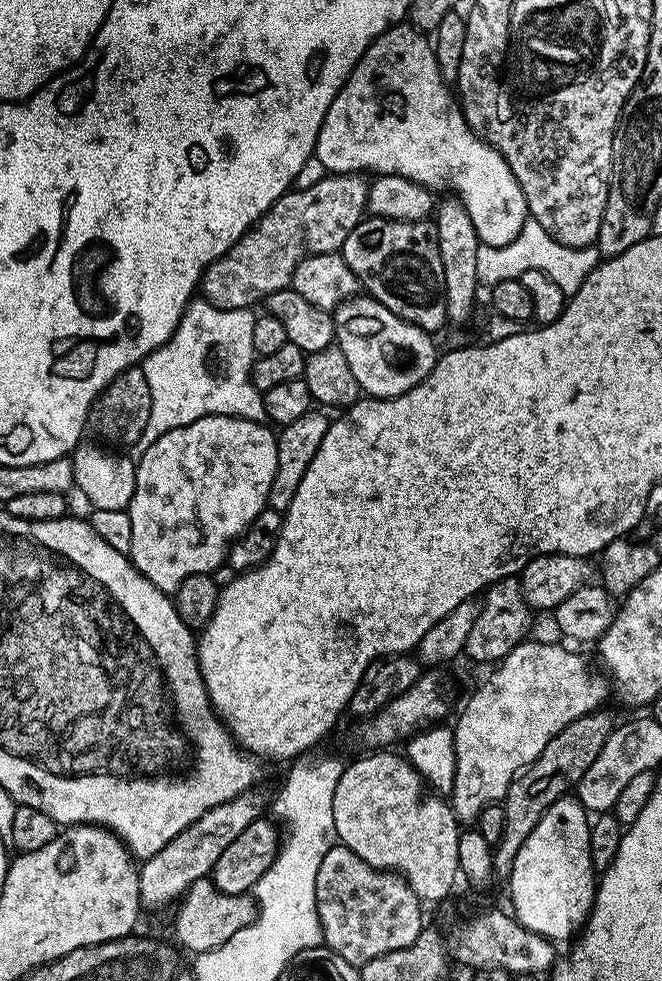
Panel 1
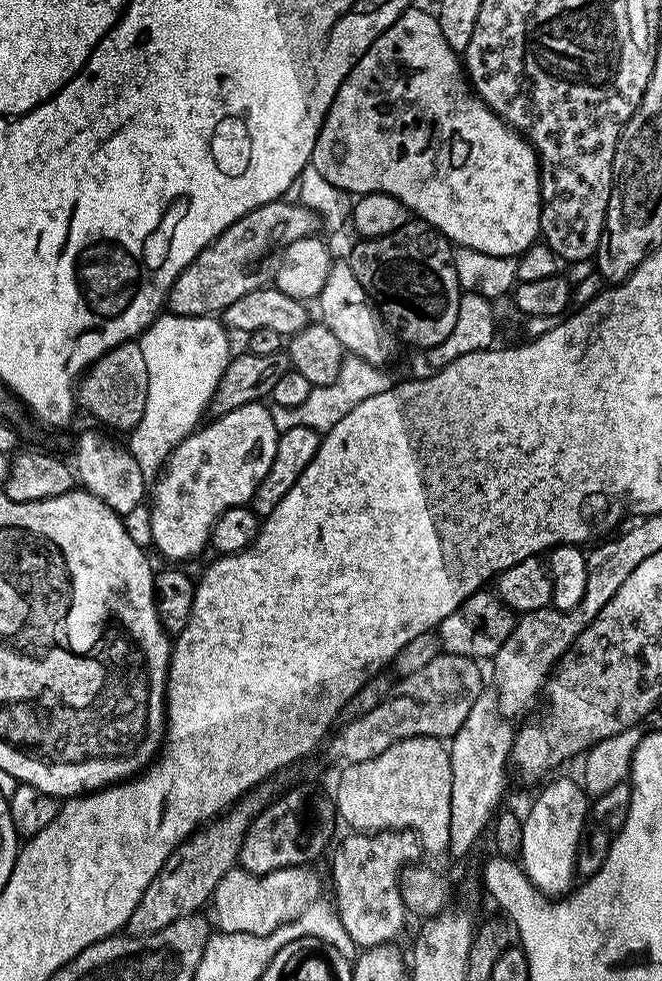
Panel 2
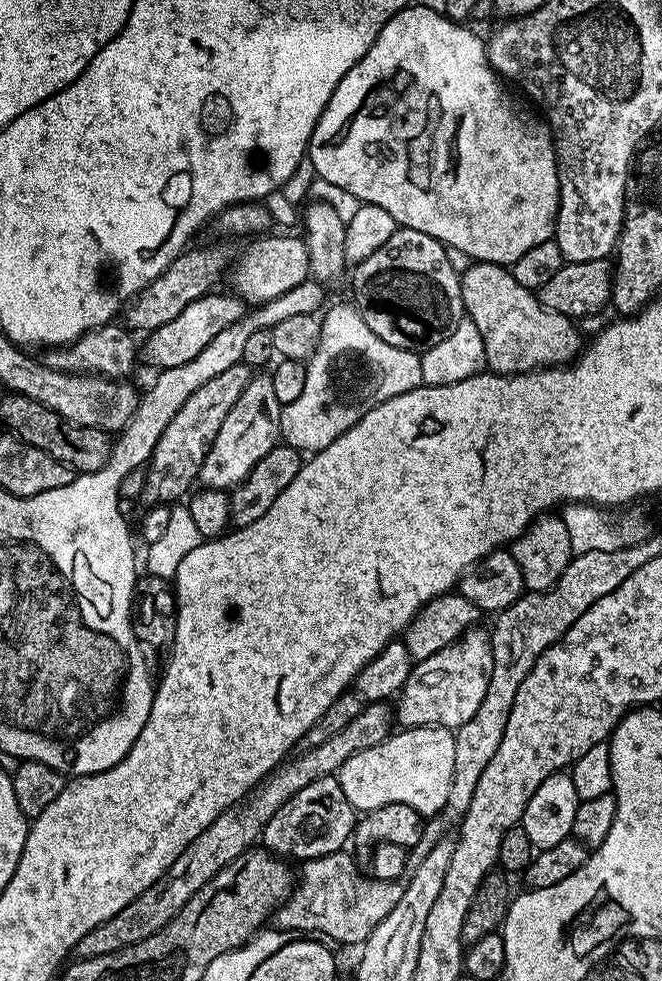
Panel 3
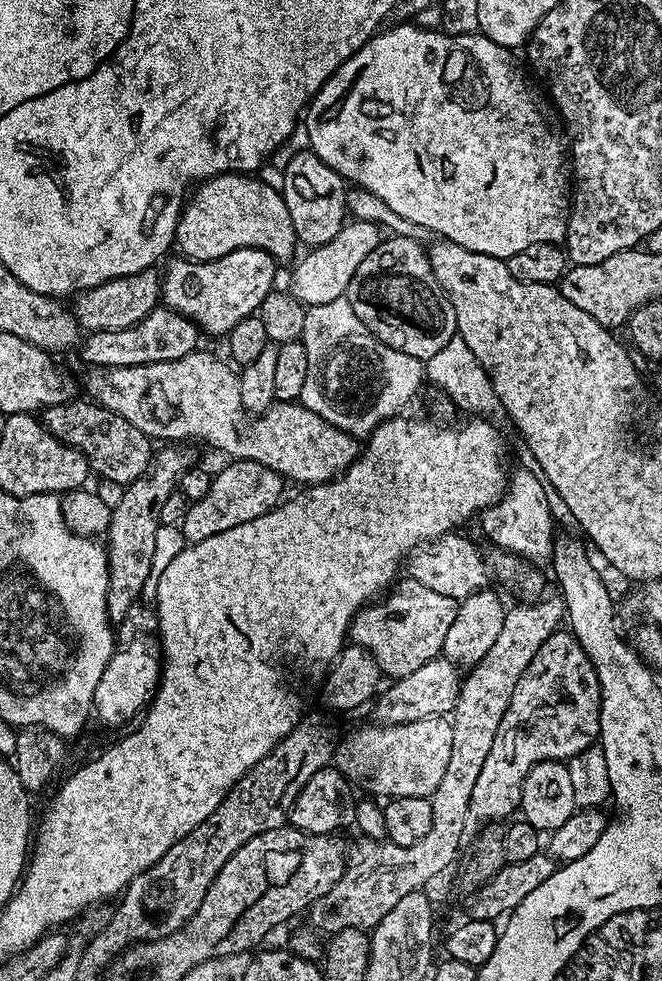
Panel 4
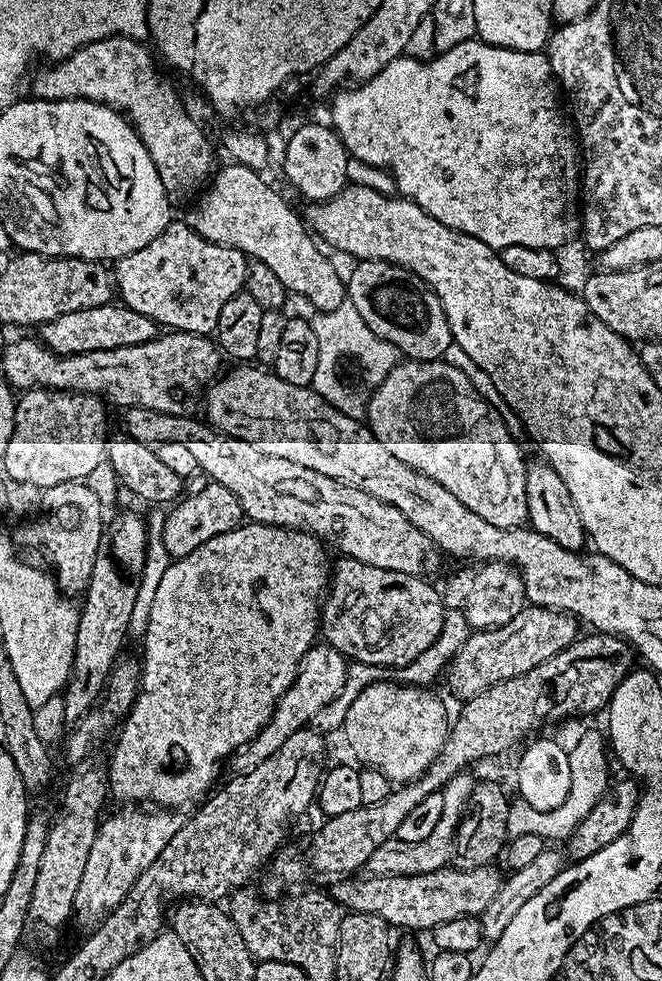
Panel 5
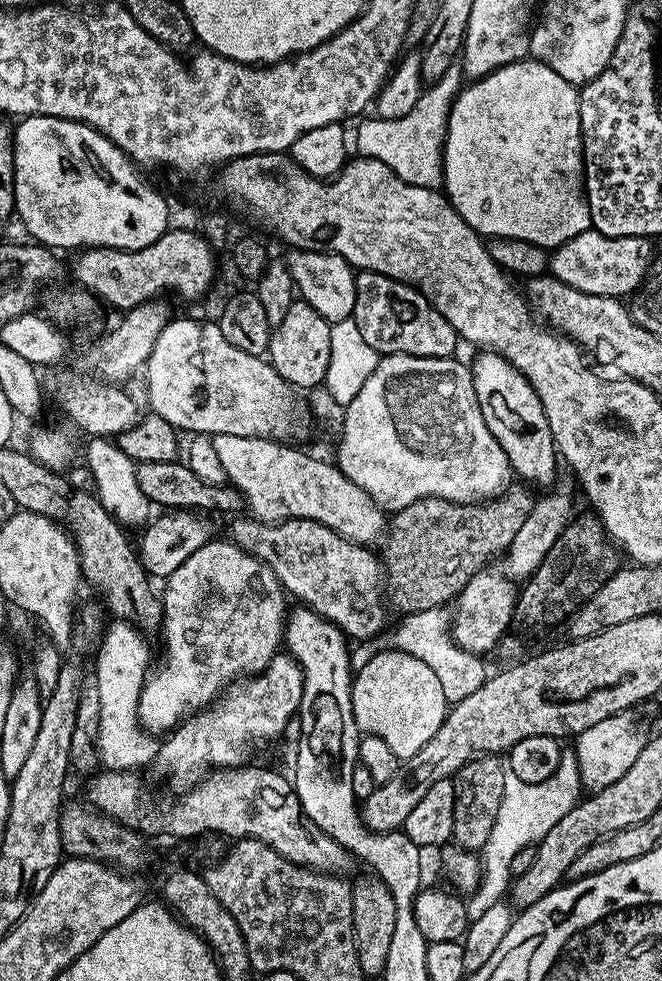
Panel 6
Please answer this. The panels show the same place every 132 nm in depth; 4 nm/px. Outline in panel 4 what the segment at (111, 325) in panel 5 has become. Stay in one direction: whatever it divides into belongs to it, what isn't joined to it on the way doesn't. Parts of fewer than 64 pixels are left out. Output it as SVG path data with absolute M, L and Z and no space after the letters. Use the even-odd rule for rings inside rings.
M158 306L142 322L120 330L89 332L83 337L78 353L88 366L97 368L125 368L142 366L154 362L174 362L174 358L186 358L186 354L197 351L196 344L202 339L197 324L190 318L178 314L167 306Z

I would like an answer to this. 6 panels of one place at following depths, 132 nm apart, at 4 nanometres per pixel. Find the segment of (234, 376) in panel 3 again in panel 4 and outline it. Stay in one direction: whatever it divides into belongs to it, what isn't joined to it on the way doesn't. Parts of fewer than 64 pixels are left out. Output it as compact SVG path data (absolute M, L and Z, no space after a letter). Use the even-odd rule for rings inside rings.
M168 444L153 455L151 466L134 483L125 485L122 502L111 509L106 531L108 554L108 618L118 622L126 618L126 610L141 599L146 578L153 565L155 535L161 532L160 515L171 494L179 485L180 476L195 463L193 454L182 444Z

